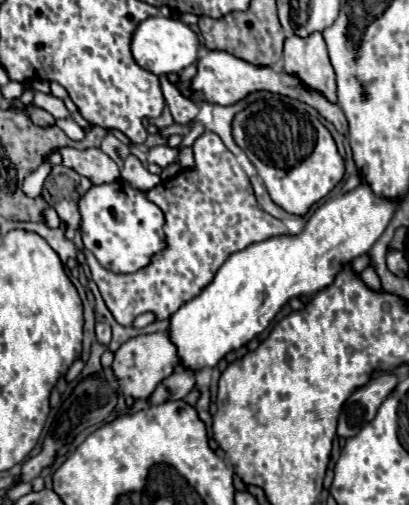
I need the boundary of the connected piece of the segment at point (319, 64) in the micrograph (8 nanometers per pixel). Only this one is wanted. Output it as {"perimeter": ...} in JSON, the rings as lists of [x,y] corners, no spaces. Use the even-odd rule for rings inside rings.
{"perimeter":[[[316,31],[308,37],[286,37],[284,71],[298,75],[302,83],[308,83],[308,87],[320,91],[326,99],[336,103],[336,79],[322,33]]]}

